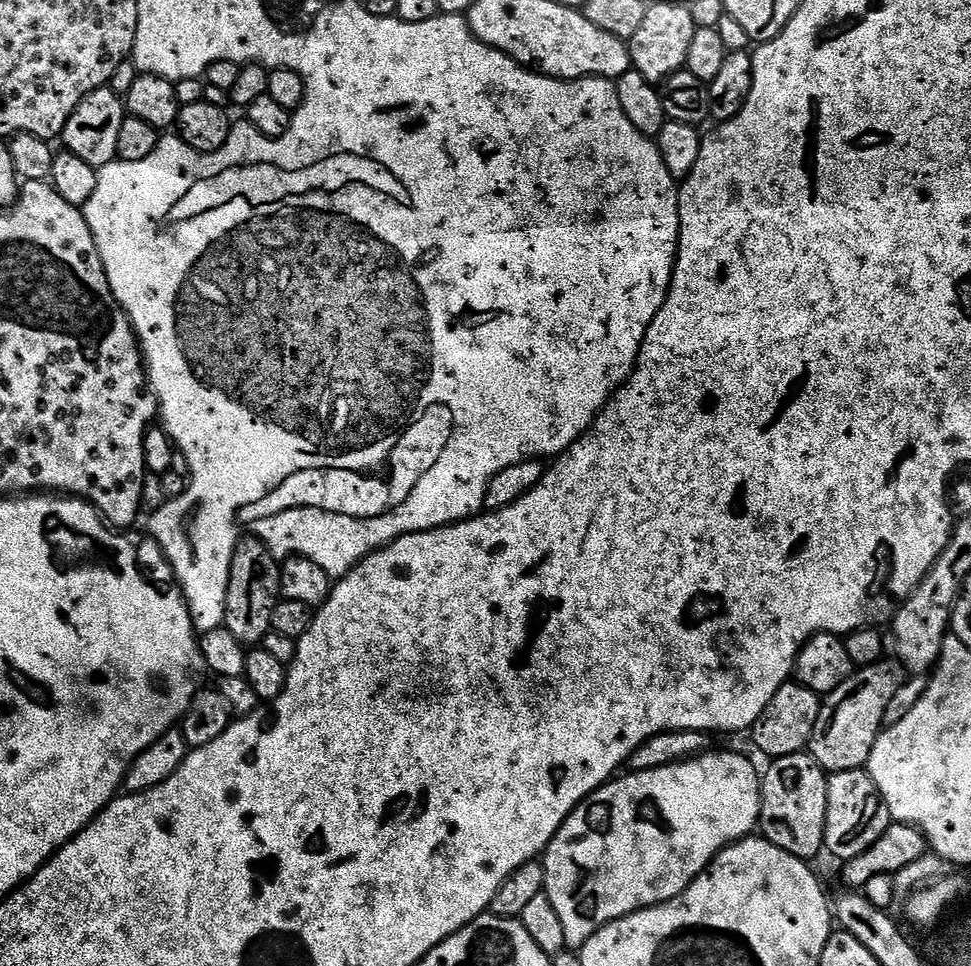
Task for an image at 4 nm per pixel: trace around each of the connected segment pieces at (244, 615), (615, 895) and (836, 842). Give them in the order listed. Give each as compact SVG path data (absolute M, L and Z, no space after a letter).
M245 535L238 543L230 562L230 578L228 589L224 599L224 623L223 627L234 634L246 646L259 645L266 638L266 634L272 631L272 619L274 618L274 606L282 598L280 594L280 565L281 561L273 556L272 551L254 535Z
M709 750L703 756L693 756L692 759L681 760L678 764L651 768L645 772L629 771L627 775L613 778L607 784L603 784L597 792L590 793L566 818L564 825L557 830L554 838L542 853L544 866L543 892L550 898L550 903L554 905L554 910L558 913L558 918L562 922L566 933L568 948L572 950L583 948L589 938L602 926L606 926L623 916L629 916L632 912L641 912L642 909L652 908L655 904L664 904L667 900L672 900L678 894L685 892L691 886L693 880L702 875L704 869L712 863L718 853L724 848L730 847L731 844L736 844L744 837L753 835L760 823L761 773L758 768L756 772L755 766L746 757L739 756L736 752Z
M864 768L842 770L828 776L828 805L826 806L826 830L824 846L827 855L837 856L840 862L847 862L862 854L888 829L890 817L878 786Z

